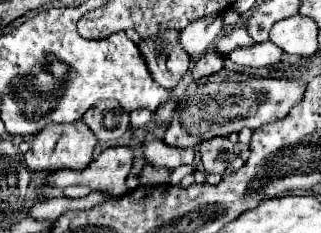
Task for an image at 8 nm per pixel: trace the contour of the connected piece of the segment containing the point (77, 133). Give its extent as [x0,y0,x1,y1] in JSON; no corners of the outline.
[24,122,96,172]

